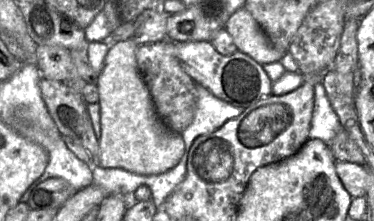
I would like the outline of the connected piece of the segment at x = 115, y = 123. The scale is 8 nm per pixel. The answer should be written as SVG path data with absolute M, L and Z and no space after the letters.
M129 39L109 45L103 70L98 75L101 135L97 165L121 168L139 175L158 175L179 163L184 153L184 141L158 117L138 69L137 48L138 45Z

